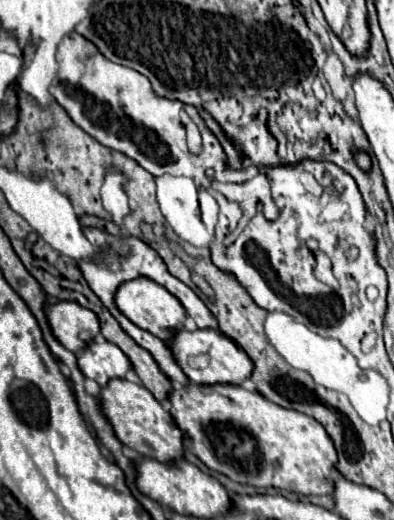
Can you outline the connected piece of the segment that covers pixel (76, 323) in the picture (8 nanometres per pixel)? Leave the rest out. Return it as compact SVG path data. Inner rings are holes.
M48 301L44 307L52 335L72 353L80 353L100 333L98 317L72 301Z

